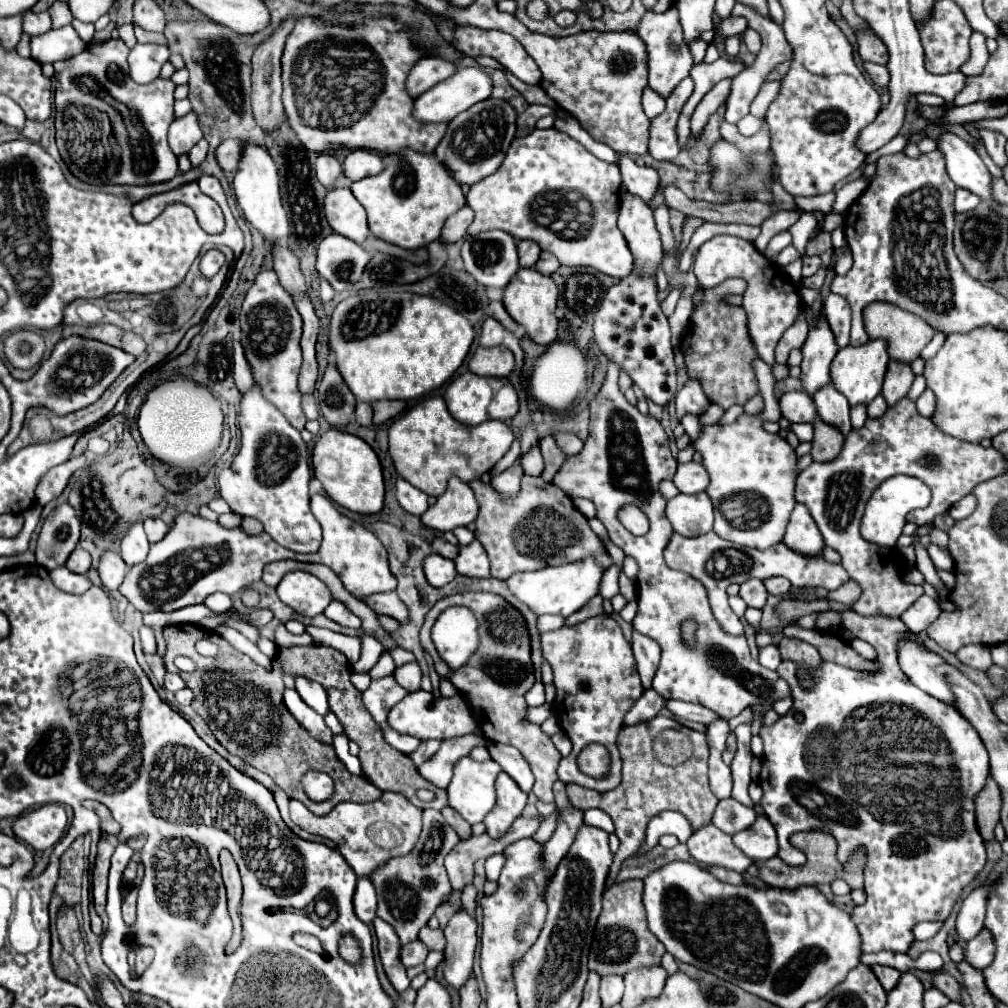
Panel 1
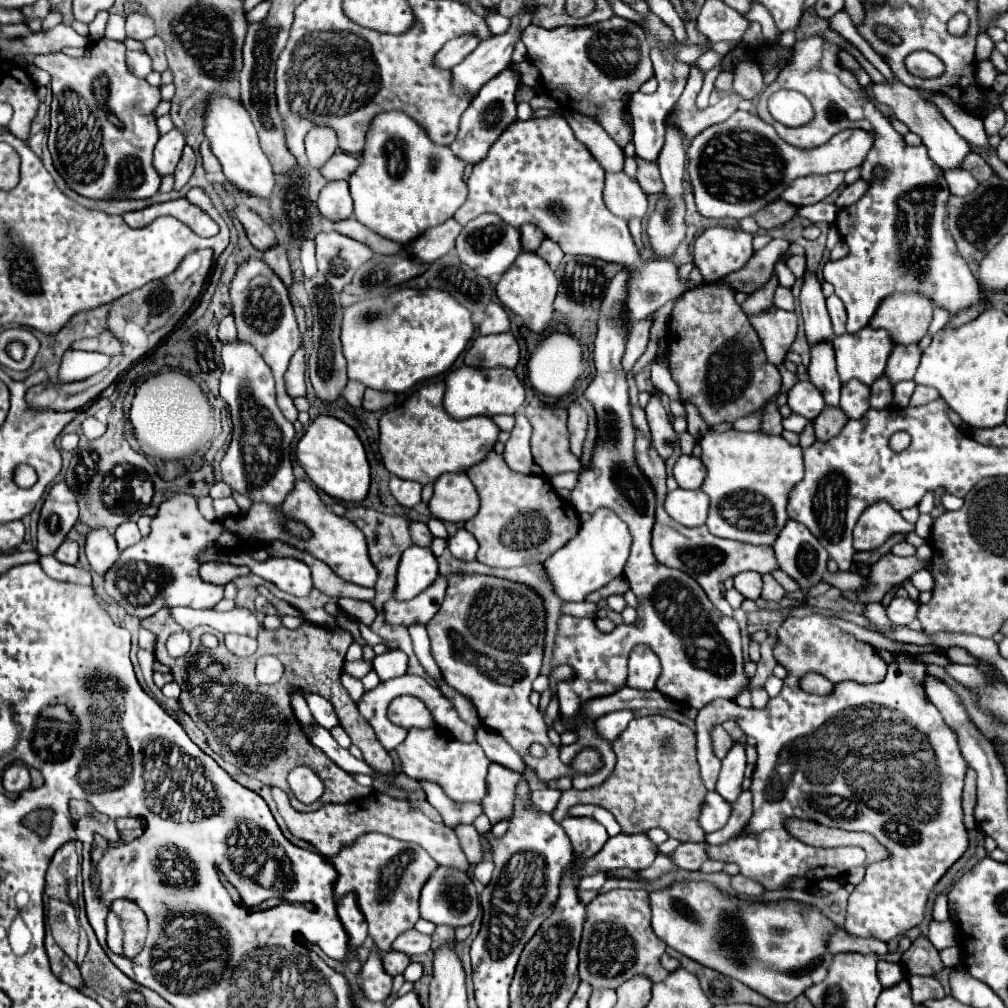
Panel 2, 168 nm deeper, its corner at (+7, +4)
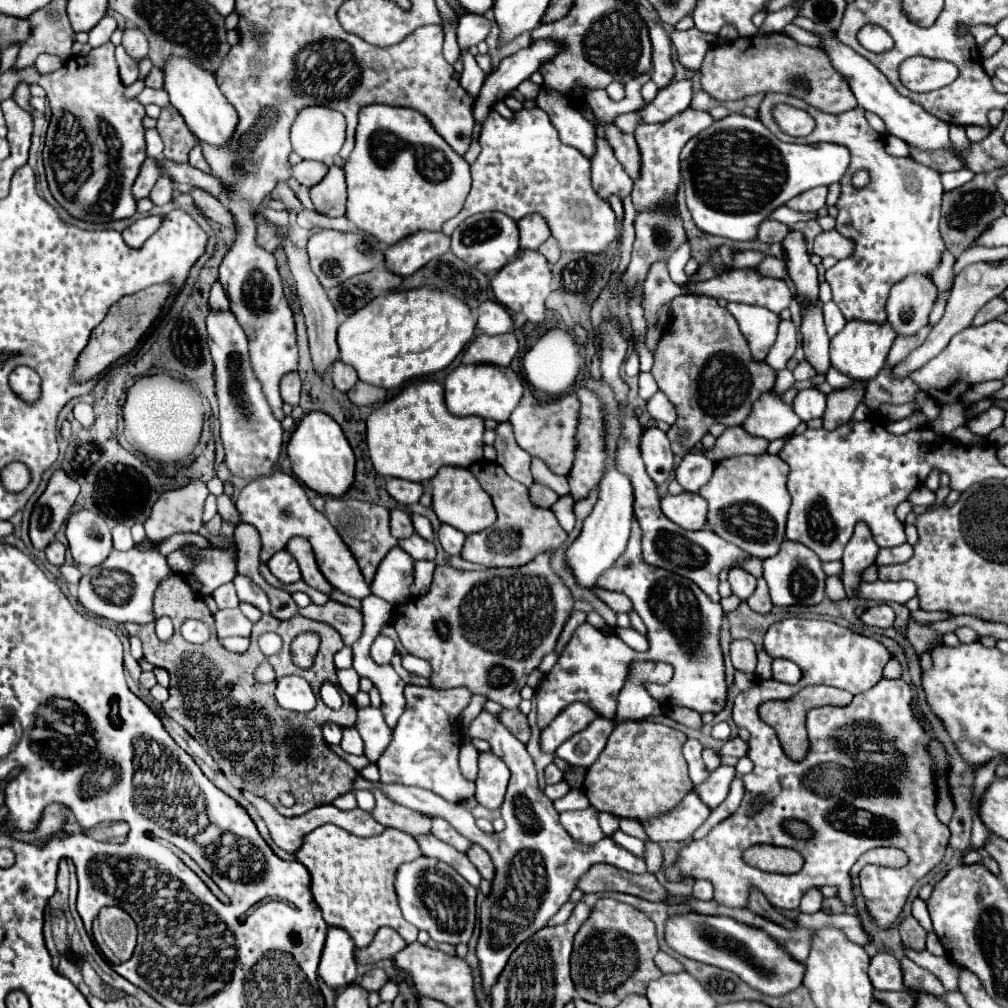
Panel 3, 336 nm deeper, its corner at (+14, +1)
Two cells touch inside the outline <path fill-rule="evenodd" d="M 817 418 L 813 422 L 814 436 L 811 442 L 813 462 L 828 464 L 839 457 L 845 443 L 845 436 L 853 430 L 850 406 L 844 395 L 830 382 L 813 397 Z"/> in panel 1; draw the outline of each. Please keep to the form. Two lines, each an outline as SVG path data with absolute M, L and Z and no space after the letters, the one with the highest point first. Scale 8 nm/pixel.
M830 382L813 397L817 418L825 424L832 425L844 436L853 430L850 419L850 406L844 395L838 392Z
M822 420L813 422L814 436L811 442L811 455L813 462L828 464L839 457L840 450L845 443L845 436L832 425Z

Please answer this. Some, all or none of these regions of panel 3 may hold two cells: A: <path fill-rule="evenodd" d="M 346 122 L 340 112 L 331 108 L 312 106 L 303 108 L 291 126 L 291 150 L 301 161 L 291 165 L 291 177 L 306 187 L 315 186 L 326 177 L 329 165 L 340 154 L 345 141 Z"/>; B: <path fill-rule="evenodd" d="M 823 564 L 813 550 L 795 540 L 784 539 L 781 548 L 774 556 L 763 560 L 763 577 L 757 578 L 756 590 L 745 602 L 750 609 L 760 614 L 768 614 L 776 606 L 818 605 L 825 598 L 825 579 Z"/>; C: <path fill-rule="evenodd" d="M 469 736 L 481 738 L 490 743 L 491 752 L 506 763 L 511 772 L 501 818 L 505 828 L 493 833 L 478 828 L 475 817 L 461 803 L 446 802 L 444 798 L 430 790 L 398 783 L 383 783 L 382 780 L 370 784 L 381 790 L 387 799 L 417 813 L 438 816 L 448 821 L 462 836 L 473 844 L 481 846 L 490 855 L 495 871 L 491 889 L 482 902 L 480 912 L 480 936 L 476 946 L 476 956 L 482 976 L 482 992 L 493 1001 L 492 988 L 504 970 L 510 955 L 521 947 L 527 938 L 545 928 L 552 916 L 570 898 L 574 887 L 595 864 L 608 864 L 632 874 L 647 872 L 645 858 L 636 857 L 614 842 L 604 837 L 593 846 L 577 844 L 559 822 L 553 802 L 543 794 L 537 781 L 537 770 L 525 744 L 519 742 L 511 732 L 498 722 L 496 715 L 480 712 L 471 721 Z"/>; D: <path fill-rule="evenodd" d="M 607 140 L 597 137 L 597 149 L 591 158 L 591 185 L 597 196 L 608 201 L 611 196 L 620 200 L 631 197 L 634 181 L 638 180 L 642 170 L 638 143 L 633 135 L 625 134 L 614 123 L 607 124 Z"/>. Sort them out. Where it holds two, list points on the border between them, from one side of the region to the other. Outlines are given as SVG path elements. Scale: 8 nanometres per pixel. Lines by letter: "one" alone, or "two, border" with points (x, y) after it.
A: two, border (301, 161), (317, 160), (328, 165)
B: two, border (763, 576), (770, 599), (775, 604)
C: one
D: two, border (606, 141), (610, 144), (617, 161), (625, 173), (633, 181)

